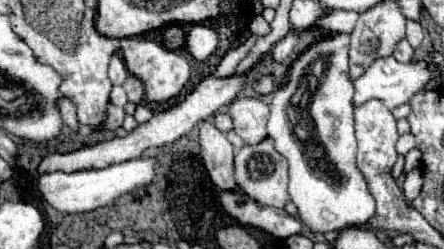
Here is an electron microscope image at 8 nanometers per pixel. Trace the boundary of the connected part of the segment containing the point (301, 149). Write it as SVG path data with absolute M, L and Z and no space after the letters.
M333 34L321 42L315 42L313 46L309 46L297 60L295 64L291 66L291 74L289 74L289 84L275 90L273 92L273 100L271 100L271 118L269 118L269 124L267 124L267 132L271 136L271 140L275 142L275 150L279 154L283 154L289 162L289 196L291 196L291 202L297 206L297 212L299 212L299 218L305 226L309 226L313 232L331 232L331 230L343 230L347 226L365 226L373 216L375 216L375 198L371 196L369 188L367 188L367 182L361 174L361 170L357 168L355 164L355 148L357 148L357 142L355 142L355 130L353 130L353 80L349 78L347 74L349 70L349 34Z

